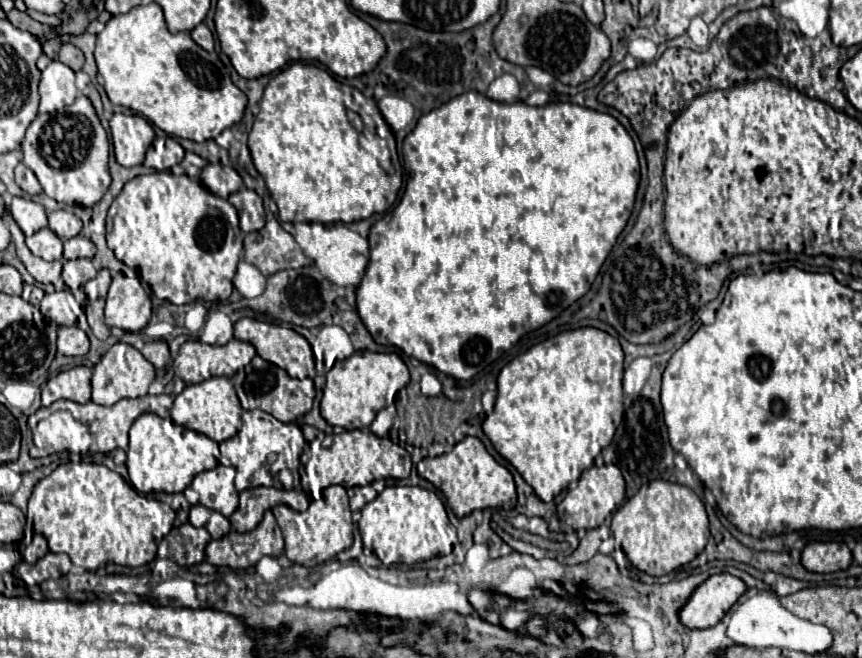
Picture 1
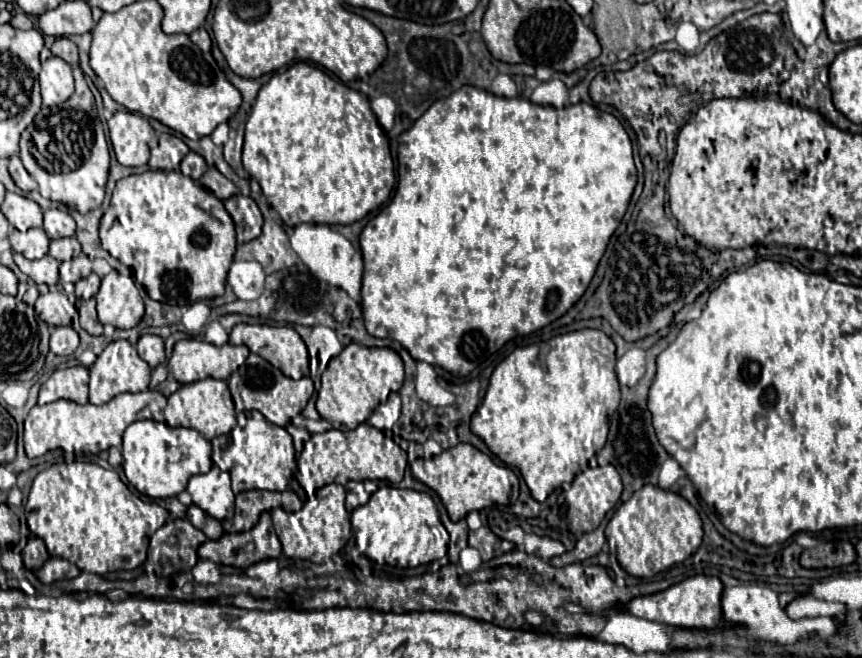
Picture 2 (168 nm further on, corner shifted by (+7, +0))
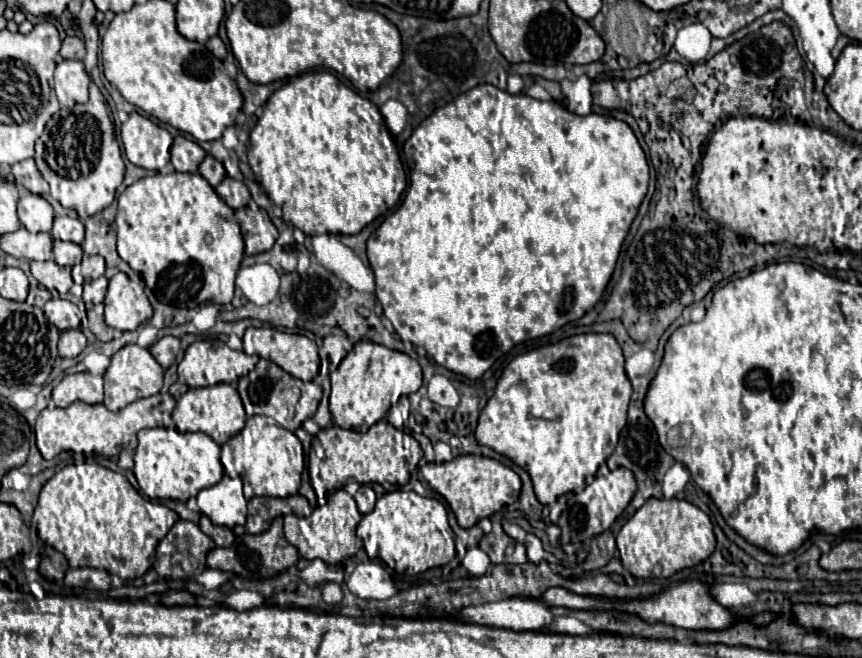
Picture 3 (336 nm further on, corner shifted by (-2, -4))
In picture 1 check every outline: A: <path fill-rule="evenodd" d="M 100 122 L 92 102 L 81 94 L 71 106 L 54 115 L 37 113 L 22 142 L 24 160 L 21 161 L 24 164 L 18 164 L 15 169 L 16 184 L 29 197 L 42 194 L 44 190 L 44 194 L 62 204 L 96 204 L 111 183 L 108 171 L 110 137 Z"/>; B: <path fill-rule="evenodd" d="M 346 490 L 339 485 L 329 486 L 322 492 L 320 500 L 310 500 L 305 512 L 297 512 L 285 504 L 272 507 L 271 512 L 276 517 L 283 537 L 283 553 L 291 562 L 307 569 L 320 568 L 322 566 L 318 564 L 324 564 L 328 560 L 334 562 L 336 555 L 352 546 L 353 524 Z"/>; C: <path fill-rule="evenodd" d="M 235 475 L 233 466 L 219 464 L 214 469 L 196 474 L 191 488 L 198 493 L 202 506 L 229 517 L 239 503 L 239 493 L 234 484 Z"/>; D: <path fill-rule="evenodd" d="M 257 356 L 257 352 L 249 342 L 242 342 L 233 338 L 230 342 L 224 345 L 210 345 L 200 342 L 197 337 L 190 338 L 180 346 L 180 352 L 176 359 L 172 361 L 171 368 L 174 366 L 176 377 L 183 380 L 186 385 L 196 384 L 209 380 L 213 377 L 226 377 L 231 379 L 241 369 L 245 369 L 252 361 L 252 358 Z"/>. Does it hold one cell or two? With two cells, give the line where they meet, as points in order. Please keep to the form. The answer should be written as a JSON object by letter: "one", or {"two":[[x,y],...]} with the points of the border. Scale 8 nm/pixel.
{"A":{"two":[[24,163],[33,173],[42,189]]},"B":"one","C":"one","D":"one"}

